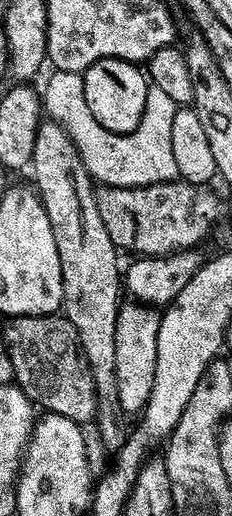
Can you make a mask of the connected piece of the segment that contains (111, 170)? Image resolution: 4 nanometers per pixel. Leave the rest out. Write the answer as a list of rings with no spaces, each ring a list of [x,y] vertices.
[[[54,69],[53,75],[45,82],[43,89],[43,110],[52,121],[58,122],[71,136],[89,177],[94,183],[103,186],[158,186],[160,182],[171,182],[178,177],[175,168],[175,156],[171,152],[171,106],[168,101],[150,100],[146,106],[139,124],[129,134],[116,134],[105,130],[95,116],[91,116],[91,108],[87,108],[87,96],[83,96],[83,77],[75,72]]]

